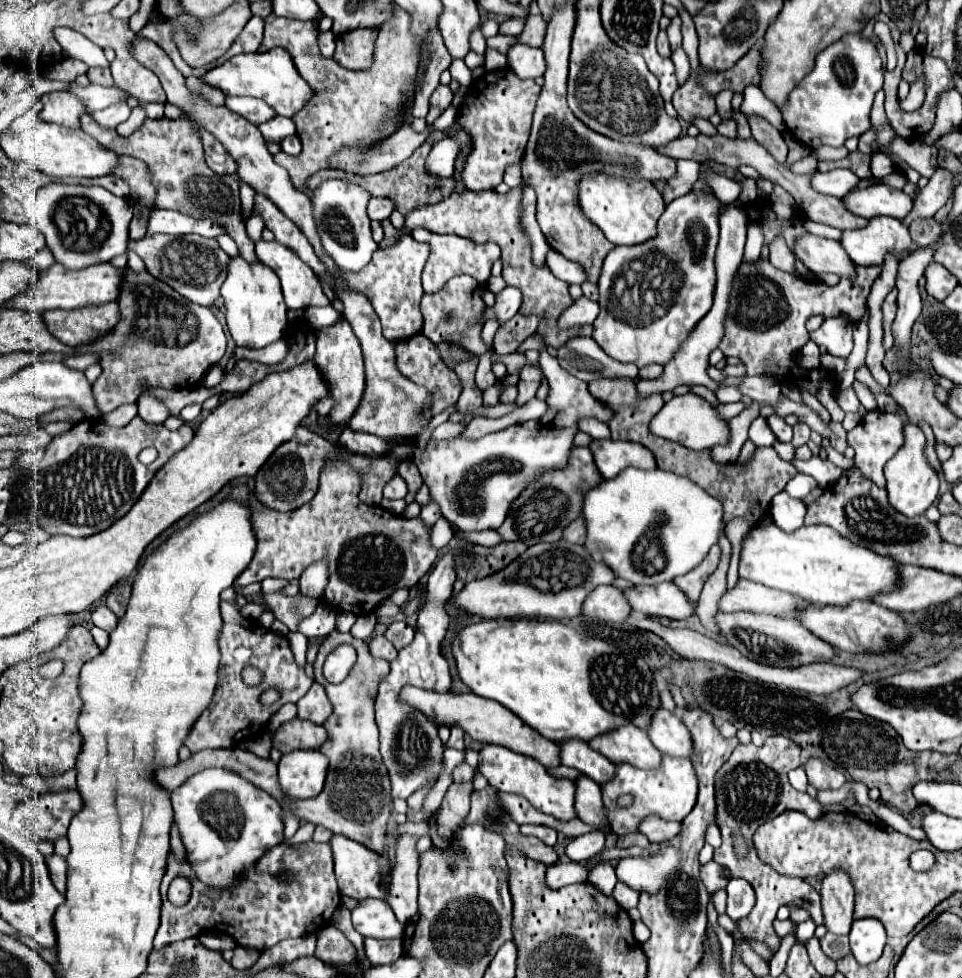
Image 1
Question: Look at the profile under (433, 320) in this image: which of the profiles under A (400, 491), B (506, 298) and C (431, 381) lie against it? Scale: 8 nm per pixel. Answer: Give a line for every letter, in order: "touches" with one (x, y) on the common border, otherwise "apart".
A: apart
B: touches (481, 315)
C: touches (429, 338)

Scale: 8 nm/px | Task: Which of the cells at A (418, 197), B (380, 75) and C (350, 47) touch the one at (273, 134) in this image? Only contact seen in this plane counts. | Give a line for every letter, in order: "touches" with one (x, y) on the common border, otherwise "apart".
A: apart
B: touches (294, 124)
C: apart

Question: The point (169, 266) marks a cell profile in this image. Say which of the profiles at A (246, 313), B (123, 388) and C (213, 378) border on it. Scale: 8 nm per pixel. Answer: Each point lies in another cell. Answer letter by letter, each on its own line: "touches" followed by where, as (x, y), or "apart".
A: touches (224, 279)
B: touches (178, 291)
C: apart

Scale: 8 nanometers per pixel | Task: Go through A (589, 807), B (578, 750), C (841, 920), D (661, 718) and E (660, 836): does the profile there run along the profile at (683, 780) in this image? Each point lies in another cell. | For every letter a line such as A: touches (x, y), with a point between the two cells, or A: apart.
A: touches (604, 807)
B: touches (612, 779)
C: apart
D: touches (676, 757)
E: touches (658, 817)

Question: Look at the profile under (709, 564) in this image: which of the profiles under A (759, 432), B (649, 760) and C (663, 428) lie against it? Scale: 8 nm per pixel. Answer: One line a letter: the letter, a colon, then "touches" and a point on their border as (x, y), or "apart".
A: apart
B: apart
C: apart

